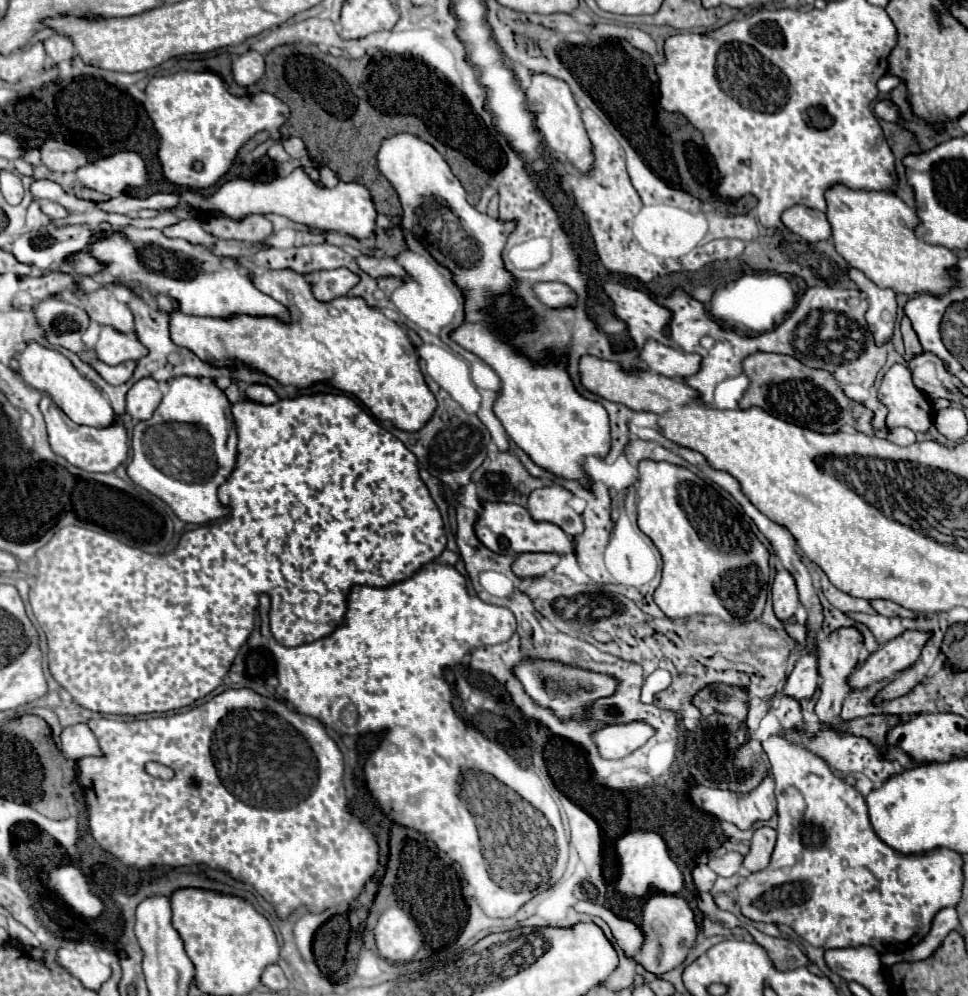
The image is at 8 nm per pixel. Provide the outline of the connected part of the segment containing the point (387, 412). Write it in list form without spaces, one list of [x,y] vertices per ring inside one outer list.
[[[266,271],[264,275],[250,275],[254,285],[270,295],[272,299],[280,301],[290,309],[292,323],[284,325],[272,317],[248,317],[238,315],[230,321],[224,319],[208,319],[208,317],[190,317],[180,313],[176,307],[170,315],[170,335],[178,347],[192,351],[200,361],[210,363],[214,367],[234,367],[234,365],[248,365],[272,379],[276,379],[282,387],[286,385],[300,385],[302,389],[312,387],[314,379],[328,379],[328,385],[354,395],[378,421],[392,421],[394,427],[414,433],[422,429],[436,411],[436,399],[430,393],[424,375],[418,367],[416,349],[406,335],[406,331],[390,321],[380,311],[368,307],[360,297],[338,297],[330,303],[320,303],[314,299],[310,291],[310,283],[304,275],[294,271]]]

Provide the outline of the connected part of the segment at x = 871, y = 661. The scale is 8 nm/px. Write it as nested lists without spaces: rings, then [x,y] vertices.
[[[906,631],[904,635],[880,645],[876,653],[872,653],[862,667],[858,667],[850,679],[850,689],[866,689],[872,683],[880,683],[910,667],[918,657],[920,649],[928,641],[928,633]]]

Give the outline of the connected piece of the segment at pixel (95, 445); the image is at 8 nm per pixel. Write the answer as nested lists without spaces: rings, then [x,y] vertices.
[[[48,397],[40,399],[40,411],[46,421],[48,429],[48,443],[56,455],[62,455],[72,463],[74,467],[90,473],[112,473],[120,463],[126,461],[128,457],[128,437],[122,425],[122,419],[116,417],[116,423],[106,429],[96,429],[96,427],[84,427],[72,423]]]

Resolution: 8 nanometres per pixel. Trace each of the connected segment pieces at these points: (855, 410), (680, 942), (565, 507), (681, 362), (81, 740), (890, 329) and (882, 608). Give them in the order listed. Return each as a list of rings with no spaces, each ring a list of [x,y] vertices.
[[[754,353],[746,357],[742,363],[742,371],[748,375],[750,387],[740,399],[740,409],[760,407],[782,421],[818,433],[834,433],[840,431],[840,427],[844,425],[850,425],[866,435],[876,433],[876,429],[872,427],[874,413],[864,405],[848,399],[840,389],[838,381],[828,371],[810,369],[792,357],[774,353]]]
[[[652,895],[646,903],[644,903],[644,945],[642,945],[642,953],[636,959],[636,963],[640,963],[648,973],[654,975],[662,975],[670,969],[674,969],[676,965],[680,965],[686,959],[688,949],[692,947],[692,943],[696,941],[696,923],[694,923],[694,913],[690,911],[690,907],[686,905],[686,901],[678,895]]]
[[[560,485],[542,487],[530,493],[528,497],[528,511],[534,521],[548,521],[558,525],[564,533],[576,537],[582,533],[582,517],[568,505],[572,493],[562,489]]]
[[[648,339],[644,343],[642,351],[638,353],[638,359],[644,361],[650,371],[678,379],[690,377],[700,369],[700,355],[672,349],[654,339]]]
[[[84,723],[62,729],[60,751],[64,757],[74,759],[74,761],[80,757],[88,757],[88,755],[100,755],[98,741],[96,741],[94,733],[88,729],[88,725],[84,725]]]
[[[850,269],[850,279],[858,285],[860,291],[866,293],[870,305],[866,313],[866,323],[870,327],[870,333],[874,335],[874,341],[878,345],[884,345],[894,333],[896,295],[892,295],[890,289],[880,289],[870,283],[870,279],[866,279],[866,275],[862,275],[858,269]]]
[[[870,601],[872,603],[872,607],[880,613],[880,615],[884,615],[884,617],[906,617],[906,619],[916,619],[918,615],[914,613],[914,611],[908,611],[908,609],[904,609],[904,607],[900,607],[900,605],[896,605],[896,603],[892,603],[892,601]]]

